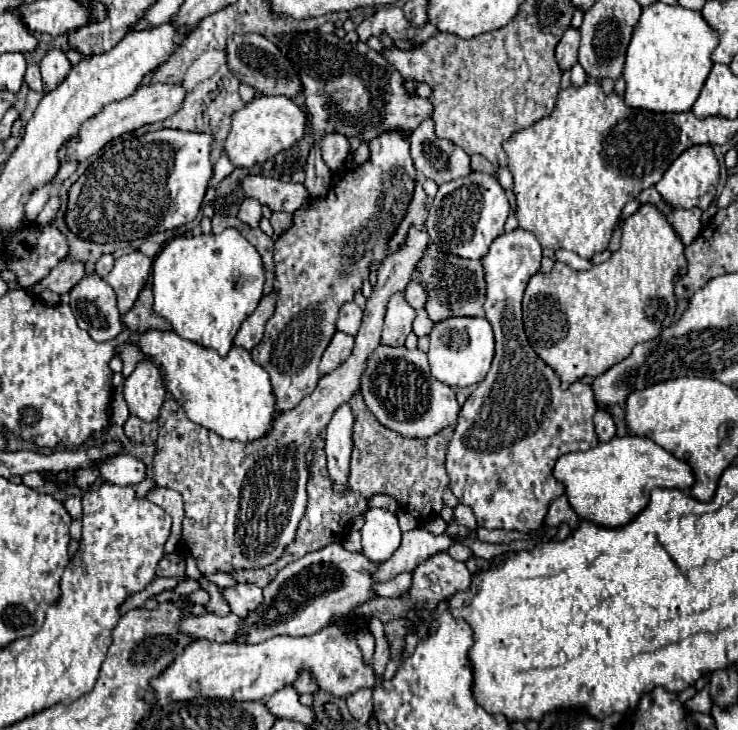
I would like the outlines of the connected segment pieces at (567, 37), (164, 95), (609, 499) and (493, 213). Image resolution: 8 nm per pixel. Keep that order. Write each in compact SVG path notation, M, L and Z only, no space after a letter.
M568 28L556 46L556 62L562 72L570 70L578 62L578 44L580 32L576 28Z
M150 84L150 86L140 86L132 96L120 100L120 102L114 102L114 104L108 104L98 116L90 118L88 122L84 122L84 126L80 128L80 134L78 134L78 140L72 140L68 142L62 150L60 150L60 158L62 162L66 160L78 160L78 162L84 162L86 158L98 154L102 150L102 146L106 146L110 140L126 134L126 132L132 132L144 124L154 124L154 122L164 122L166 118L174 116L182 102L186 98L186 88L180 86L180 84Z
M614 436L610 442L600 444L586 452L570 452L558 458L554 466L556 480L564 482L566 496L570 500L570 506L576 510L580 520L588 520L602 528L620 528L632 522L650 502L650 490L652 488L678 488L686 490L692 488L696 478L692 472L692 466L686 460L676 458L662 446L654 444L650 438L644 436Z
M470 172L468 176L456 178L438 188L426 218L430 244L434 244L442 254L482 260L490 244L504 232L504 222L508 214L510 204L496 176Z

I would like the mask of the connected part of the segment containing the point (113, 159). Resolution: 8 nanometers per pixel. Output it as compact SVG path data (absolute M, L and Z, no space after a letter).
M158 130L110 146L70 186L64 222L72 234L96 244L132 242L192 222L212 176L208 134Z

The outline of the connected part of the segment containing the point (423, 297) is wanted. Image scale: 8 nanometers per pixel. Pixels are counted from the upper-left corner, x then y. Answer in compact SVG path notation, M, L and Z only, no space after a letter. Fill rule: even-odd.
M412 280L410 282L410 288L406 288L406 298L408 302L412 302L412 306L418 310L418 308L424 308L426 302L428 302L428 292L422 288L422 284L418 280Z

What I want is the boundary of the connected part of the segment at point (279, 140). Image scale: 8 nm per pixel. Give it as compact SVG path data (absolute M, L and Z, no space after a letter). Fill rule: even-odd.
M258 96L252 102L248 102L242 110L236 110L232 114L224 154L236 168L250 170L254 164L264 164L276 154L292 148L304 136L304 126L306 114L296 106L294 100L284 96Z

